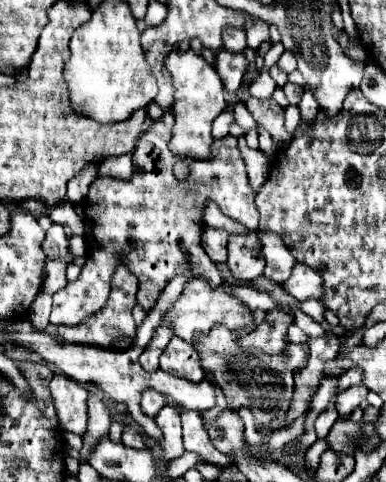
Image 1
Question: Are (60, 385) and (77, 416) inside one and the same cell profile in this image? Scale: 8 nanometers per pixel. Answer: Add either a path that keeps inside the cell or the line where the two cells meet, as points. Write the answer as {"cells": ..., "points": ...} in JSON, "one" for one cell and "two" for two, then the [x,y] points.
{"cells":"one","points":[[68,402]]}

